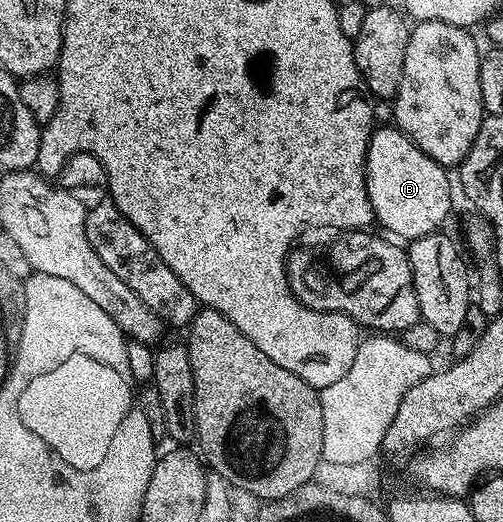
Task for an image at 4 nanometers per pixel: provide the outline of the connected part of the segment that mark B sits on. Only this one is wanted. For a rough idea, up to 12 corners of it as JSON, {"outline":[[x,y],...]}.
{"outline":[[398,127],[367,146],[378,226],[404,241],[451,211],[448,168]]}

